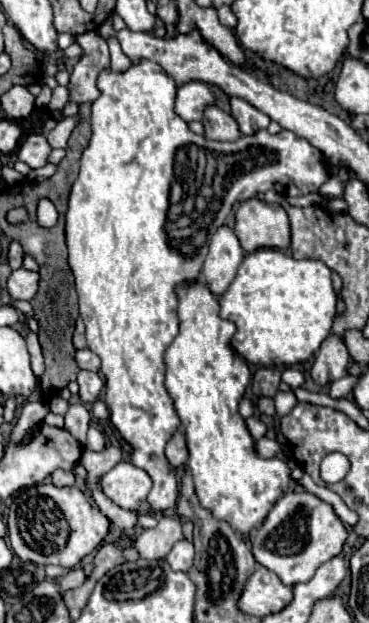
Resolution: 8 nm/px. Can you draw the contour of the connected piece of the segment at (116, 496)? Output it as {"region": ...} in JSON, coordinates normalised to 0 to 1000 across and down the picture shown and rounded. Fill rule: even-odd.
{"region":[[[320,742],[276,764],[276,790],[336,819],[369,819],[407,790],[407,764],[358,742]]]}

